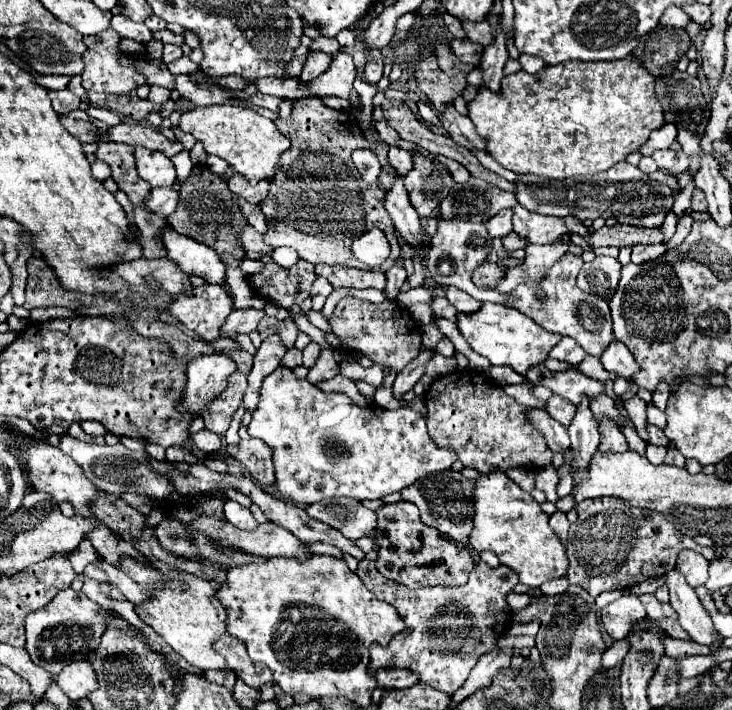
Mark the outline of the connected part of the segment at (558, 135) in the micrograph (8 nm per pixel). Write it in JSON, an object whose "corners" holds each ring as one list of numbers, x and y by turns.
{"corners":[[627,57,627,59,619,59,619,61,601,61,601,63,587,63,587,61,565,61,561,65,553,65,553,67,543,67,539,73,529,75,525,71,513,73,509,77,503,77,501,81,501,93,491,93,489,89,479,91,479,95,475,97,475,101,471,101,467,105,469,109,469,119,473,121,477,133,481,137,487,139,487,151,509,171,515,173,533,173,533,175,541,175,547,179,567,179,567,177,575,177,575,175,595,175,601,173,605,169,611,169,615,163,625,161,625,157,633,151,637,151,647,139,649,133,663,127,665,125,665,115,663,115,663,105,655,99,655,77,641,65,641,61,637,57]]}

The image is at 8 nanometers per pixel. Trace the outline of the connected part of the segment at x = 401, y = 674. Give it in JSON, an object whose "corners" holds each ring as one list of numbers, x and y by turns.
{"corners":[[379,669,375,675,377,685,383,689,407,689,419,681,419,677,409,669]]}

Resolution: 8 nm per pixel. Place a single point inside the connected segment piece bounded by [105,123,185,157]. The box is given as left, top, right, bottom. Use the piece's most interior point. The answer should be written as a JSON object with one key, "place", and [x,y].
{"place":[141,134]}

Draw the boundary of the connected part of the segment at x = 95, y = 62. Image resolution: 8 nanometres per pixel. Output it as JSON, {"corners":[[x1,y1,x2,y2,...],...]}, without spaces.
{"corners":[[111,27,97,33,97,35,89,35,85,37,85,71,83,71,83,87,85,91,97,91,97,93,131,93,133,89,137,89,139,85,145,85,147,79,133,67,133,65,121,65,119,57,123,57,125,53,119,49,123,37,119,37,117,31,113,31]]}

